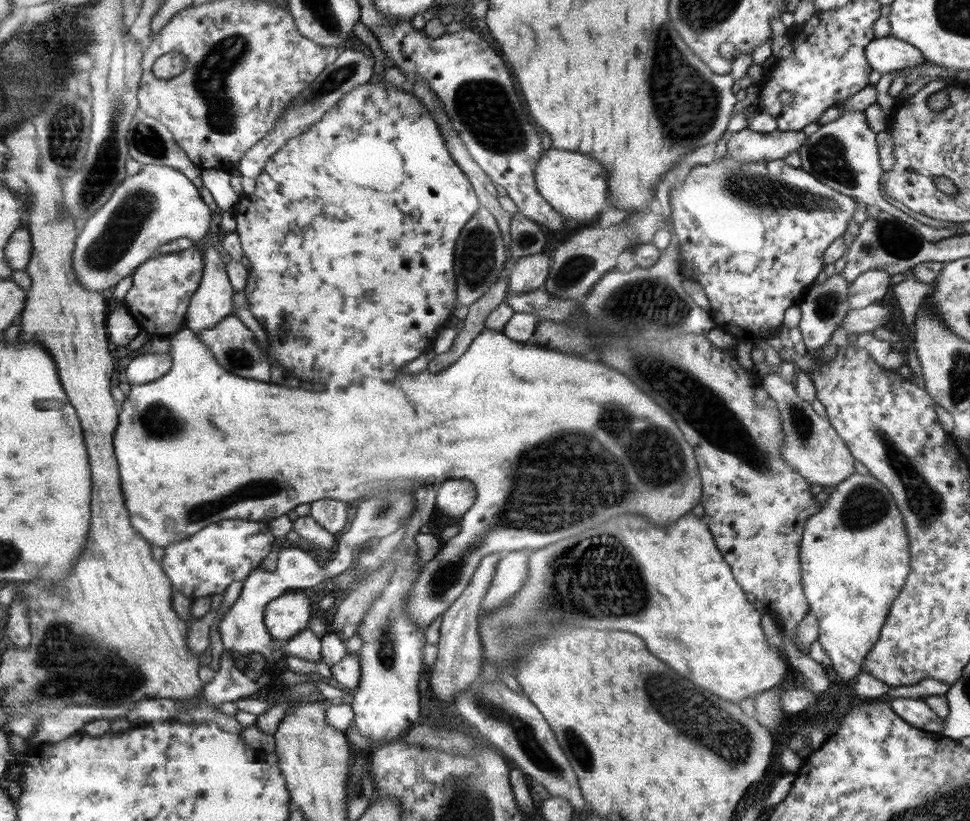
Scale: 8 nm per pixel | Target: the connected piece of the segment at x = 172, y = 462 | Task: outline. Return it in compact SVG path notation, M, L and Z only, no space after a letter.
M182 328L168 336L170 339L170 370L146 384L131 385L131 391L125 398L122 412L119 414L118 426L113 434L113 447L119 464L121 489L129 512L131 525L151 546L164 548L169 544L180 542L194 536L205 526L221 519L246 519L252 522L268 522L278 516L287 515L299 504L310 504L320 499L334 499L350 502L371 497L384 489L396 487L414 491L424 485L439 486L450 479L469 480L477 490L476 500L466 516L462 516L460 531L443 542L440 551L420 570L416 583L412 585L405 604L406 616L416 628L427 629L440 615L446 613L450 605L468 587L470 580L482 558L488 554L502 552L536 551L548 544L554 544L562 538L570 538L588 528L594 528L600 522L606 522L620 514L642 514L654 524L669 525L677 521L682 514L691 512L701 500L701 476L695 459L693 448L686 442L683 432L676 422L655 400L646 396L638 386L634 386L625 374L598 361L564 354L546 349L533 342L520 343L508 338L503 332L485 328L468 346L466 353L454 364L441 373L430 374L427 370L416 376L398 376L394 382L374 382L374 388L362 386L330 390L330 392L308 392L300 388L284 388L276 384L264 384L256 380L246 380L230 374L215 360L214 355L203 344L196 332Z

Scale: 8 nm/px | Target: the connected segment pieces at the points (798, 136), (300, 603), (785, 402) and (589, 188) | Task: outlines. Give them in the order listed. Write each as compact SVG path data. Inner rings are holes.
M748 127L740 132L727 134L726 139L727 154L743 163L774 163L786 158L791 152L799 152L800 147L806 143L806 136L802 131L780 132L776 129L770 133L760 133Z
M297 590L287 591L278 598L271 600L264 610L264 626L268 629L268 634L273 640L290 640L301 630L307 629L311 612L310 599L305 594L298 593Z
M771 372L762 379L762 388L774 399L782 419L783 444L781 457L810 484L836 486L855 473L855 458L830 421L818 415L808 401L796 393L795 383L786 382L779 372Z
M551 148L542 153L535 168L538 192L548 204L564 218L587 226L608 208L609 174L607 170L590 155L578 154L578 151Z

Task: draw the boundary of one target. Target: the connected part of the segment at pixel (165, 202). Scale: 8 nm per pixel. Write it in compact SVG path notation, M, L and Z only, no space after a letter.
M157 164L141 165L137 174L126 175L114 189L109 201L90 219L77 235L73 250L72 264L77 279L87 291L107 293L124 278L130 276L138 266L157 254L170 240L190 238L192 241L202 240L210 228L210 208L201 197L197 186L182 171L171 166Z

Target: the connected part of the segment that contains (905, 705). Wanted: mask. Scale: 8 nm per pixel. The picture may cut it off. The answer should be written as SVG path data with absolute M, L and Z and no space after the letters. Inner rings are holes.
M895 698L889 705L902 720L920 730L934 733L941 732L944 728L944 720L920 698Z

